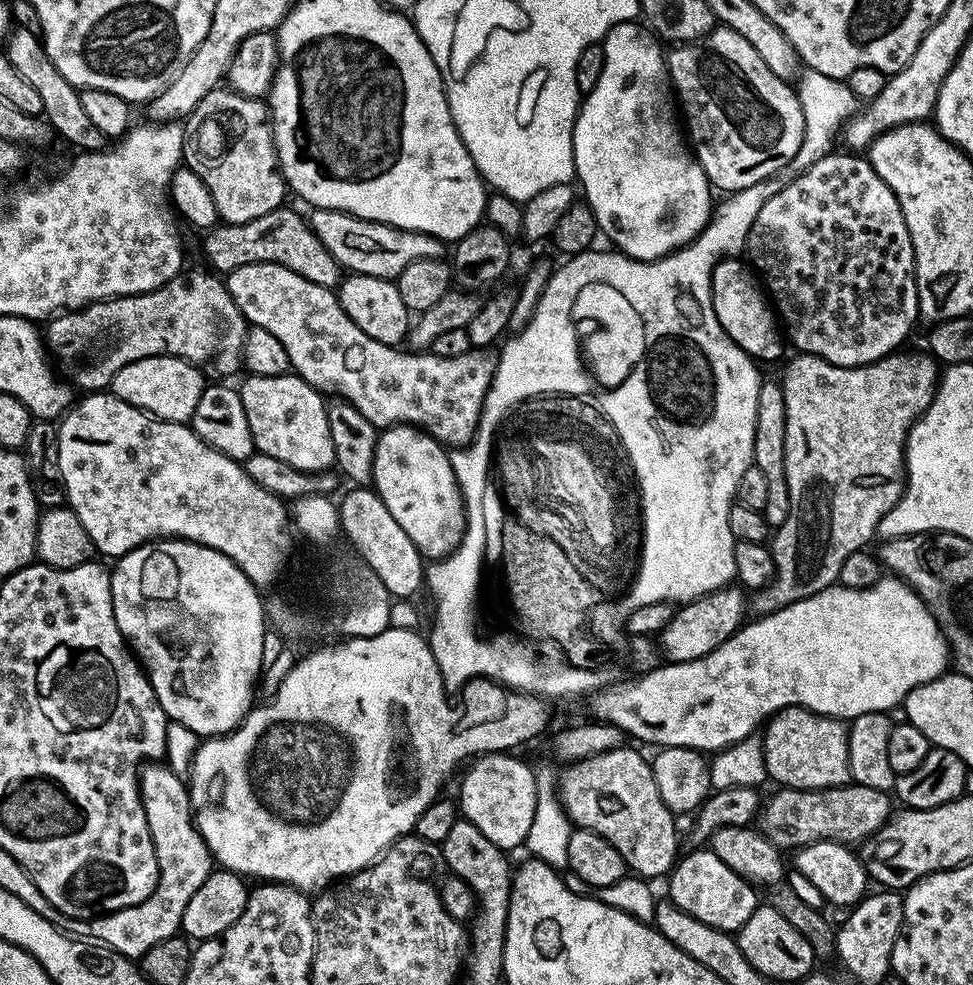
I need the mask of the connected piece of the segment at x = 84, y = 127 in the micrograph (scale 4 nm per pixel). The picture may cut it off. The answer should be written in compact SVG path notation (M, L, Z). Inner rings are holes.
M19 26L13 27L9 31L6 41L6 54L10 58L14 70L34 86L34 91L42 98L42 116L52 127L53 133L60 136L68 144L80 148L81 153L98 152L105 147L106 138L98 126L86 115L86 110L82 110L82 98L80 92L62 74L58 74L58 66L50 62L50 54L46 54L44 41L39 35L29 32Z

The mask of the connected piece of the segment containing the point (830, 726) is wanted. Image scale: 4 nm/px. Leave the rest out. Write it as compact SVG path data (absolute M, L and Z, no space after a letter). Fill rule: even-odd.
M783 708L767 721L762 739L767 779L772 782L777 780L780 788L837 788L852 780L845 721L834 716L820 716L808 708Z

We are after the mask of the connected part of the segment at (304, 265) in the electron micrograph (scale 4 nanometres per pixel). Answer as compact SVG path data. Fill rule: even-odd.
M288 207L275 208L270 210L270 214L262 214L262 218L254 218L250 222L221 223L212 228L204 240L204 256L213 264L211 267L217 273L227 274L247 264L277 264L294 270L294 274L318 286L335 289L342 279L340 264L334 254L318 242L318 234L314 234L311 223Z

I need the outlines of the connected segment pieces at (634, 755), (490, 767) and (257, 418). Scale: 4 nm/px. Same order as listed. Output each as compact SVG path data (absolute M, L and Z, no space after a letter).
M631 746L599 753L596 756L577 760L569 767L568 773L558 780L558 795L564 813L576 828L585 828L594 834L602 834L618 854L622 854L625 865L641 878L652 876L667 877L671 873L677 859L676 852L676 820L677 817L662 802L658 794L658 786L654 782L651 763L640 752Z
M487 754L473 759L472 769L460 784L458 808L463 819L470 821L494 846L511 850L525 843L530 834L530 822L534 822L536 809L536 777L516 754Z
M295 374L249 375L247 379L238 391L250 422L255 451L270 454L270 458L278 458L278 462L286 462L303 472L329 471L336 463L336 455L334 442L330 442L325 397Z

